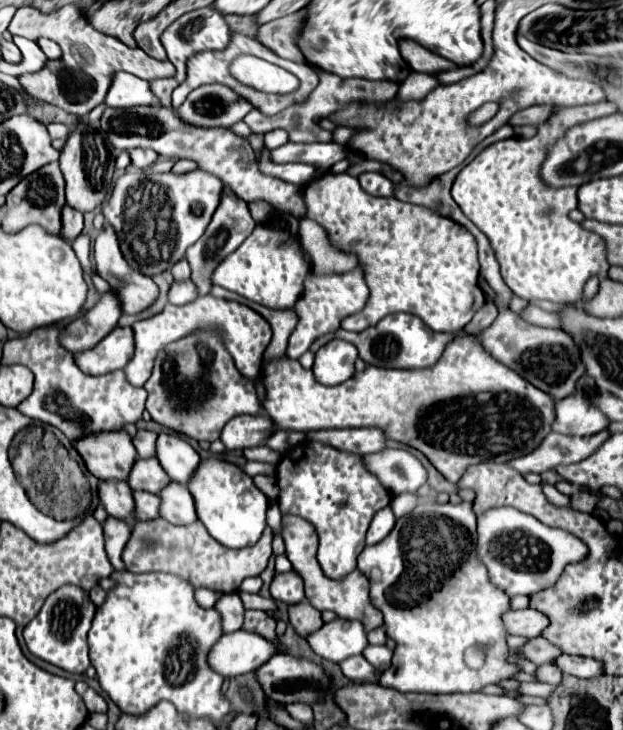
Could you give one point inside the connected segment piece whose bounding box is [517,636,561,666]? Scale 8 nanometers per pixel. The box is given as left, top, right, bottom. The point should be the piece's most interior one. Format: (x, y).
(539, 651)

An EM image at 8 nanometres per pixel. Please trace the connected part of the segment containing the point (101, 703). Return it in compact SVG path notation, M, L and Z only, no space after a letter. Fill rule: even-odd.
M77 682L77 694L83 698L89 712L107 712L107 702L85 682Z

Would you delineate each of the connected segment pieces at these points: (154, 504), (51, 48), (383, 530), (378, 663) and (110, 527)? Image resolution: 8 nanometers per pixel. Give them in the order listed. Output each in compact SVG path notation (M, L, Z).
M133 492L135 496L135 518L153 520L159 518L159 496L151 492Z
M39 38L37 44L39 44L39 48L45 52L45 56L47 56L49 60L57 60L57 58L61 56L61 48L59 48L59 44L55 44L53 40L49 40L49 38Z
M383 508L379 510L373 520L371 520L371 526L369 526L369 532L367 532L367 544L377 544L379 540L383 540L395 526L395 516L391 512L391 508Z
M367 646L363 650L363 656L369 664L373 664L377 670L387 670L391 666L391 656L393 652L387 646Z
M109 516L103 522L103 532L105 532L105 550L109 556L109 562L113 564L115 570L125 570L125 564L121 560L121 552L129 540L131 526L125 520L115 520Z

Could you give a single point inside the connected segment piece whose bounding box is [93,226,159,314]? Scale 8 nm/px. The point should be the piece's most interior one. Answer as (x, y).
(136, 291)

